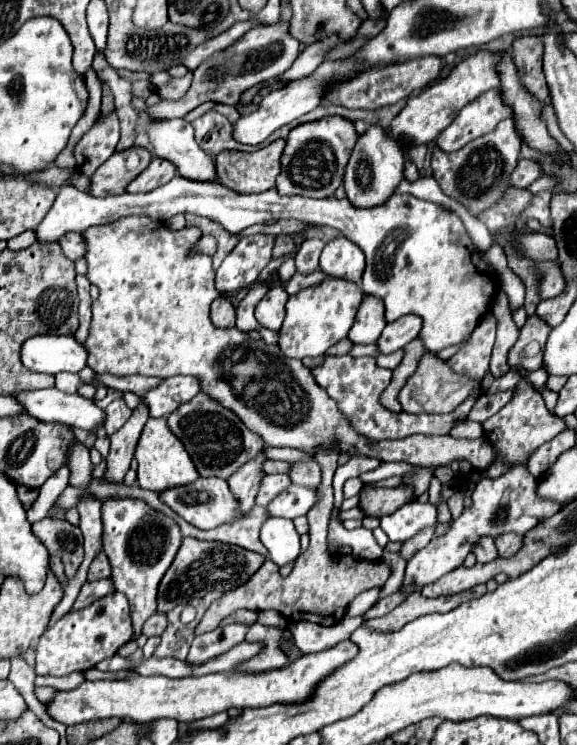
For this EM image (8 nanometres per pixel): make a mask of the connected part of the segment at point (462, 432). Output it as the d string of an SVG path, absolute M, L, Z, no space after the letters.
M464 420L460 424L456 424L450 432L454 438L482 438L484 436L484 430L482 430L482 424L480 422L472 422L472 420Z

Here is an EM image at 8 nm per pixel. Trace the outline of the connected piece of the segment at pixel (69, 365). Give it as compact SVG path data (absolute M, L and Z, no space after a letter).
M34 336L22 346L22 364L32 372L78 374L86 358L86 348L74 336Z

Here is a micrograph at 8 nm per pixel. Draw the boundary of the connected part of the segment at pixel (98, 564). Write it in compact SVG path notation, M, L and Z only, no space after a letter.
M100 552L94 562L90 564L90 570L88 570L88 580L100 580L100 578L110 578L110 562L106 558L104 552Z

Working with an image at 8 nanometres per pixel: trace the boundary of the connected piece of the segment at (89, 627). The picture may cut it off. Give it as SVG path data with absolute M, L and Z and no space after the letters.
M108 594L82 610L70 610L50 630L46 630L36 646L36 674L66 676L70 672L86 672L98 662L116 654L116 650L134 640L130 622L130 606L124 594Z

